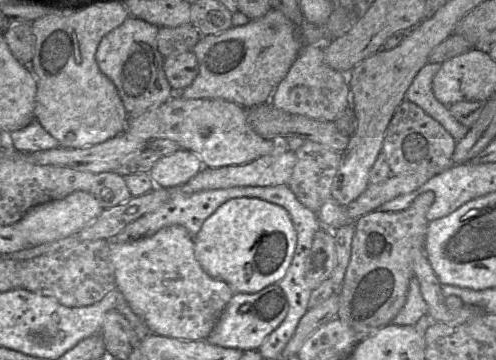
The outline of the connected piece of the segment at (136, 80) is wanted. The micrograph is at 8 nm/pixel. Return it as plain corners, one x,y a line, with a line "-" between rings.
129,16
100,41
95,59
101,72
116,86
129,118
157,107
173,95
163,68
164,57
158,51
159,27

